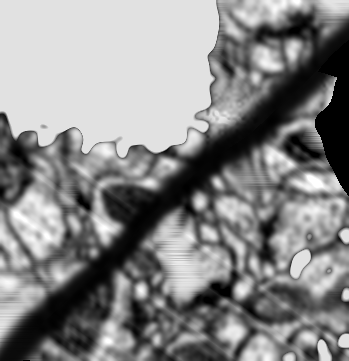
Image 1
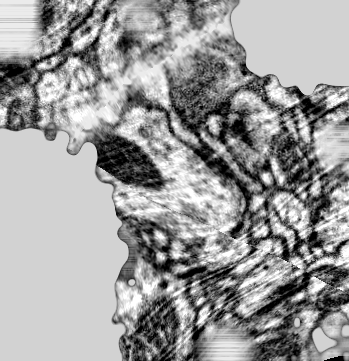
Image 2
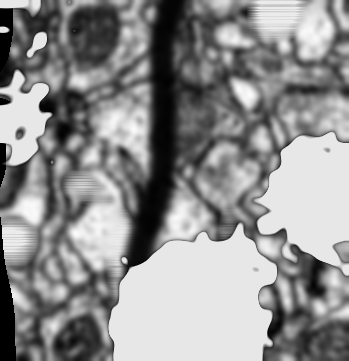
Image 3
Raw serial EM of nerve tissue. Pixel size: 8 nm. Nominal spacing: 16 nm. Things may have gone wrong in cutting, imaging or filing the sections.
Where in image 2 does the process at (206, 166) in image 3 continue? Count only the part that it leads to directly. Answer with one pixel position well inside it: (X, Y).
(252, 124)

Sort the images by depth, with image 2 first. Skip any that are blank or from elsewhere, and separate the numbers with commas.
2, 1, 3

